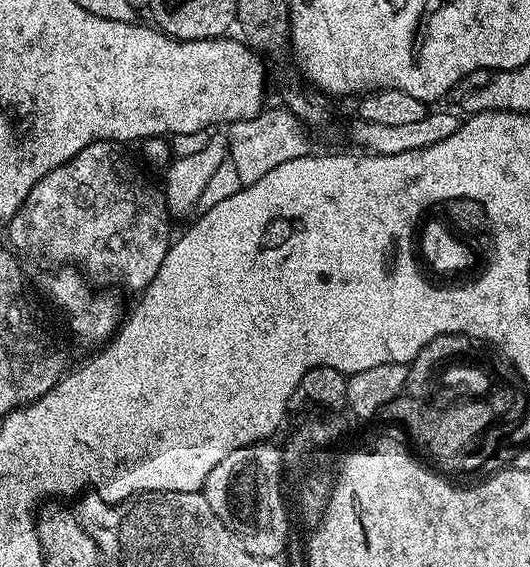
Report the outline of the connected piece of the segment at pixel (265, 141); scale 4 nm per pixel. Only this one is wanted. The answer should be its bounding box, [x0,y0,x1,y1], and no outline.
[226,107,310,187]

